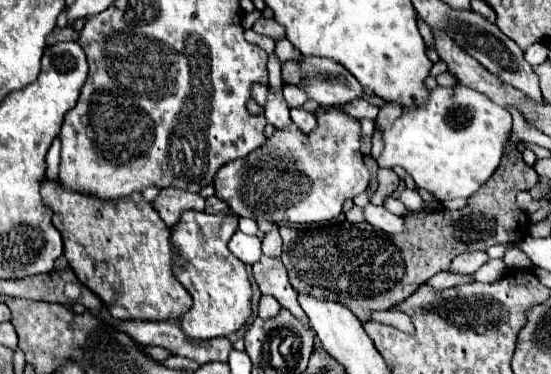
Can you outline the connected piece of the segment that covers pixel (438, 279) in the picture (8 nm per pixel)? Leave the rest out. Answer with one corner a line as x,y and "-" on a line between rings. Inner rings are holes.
437,273
431,279
427,279
427,285
433,287
435,291
443,291
447,287
453,285
461,285
461,283
471,283
469,275
453,275
453,273

